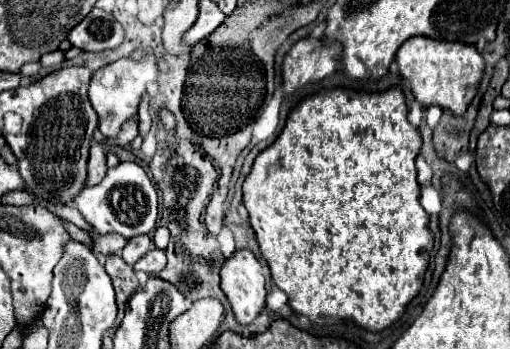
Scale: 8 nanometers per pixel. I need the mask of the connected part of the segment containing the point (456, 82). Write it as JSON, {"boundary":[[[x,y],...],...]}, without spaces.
{"boundary":[[[411,37],[411,41],[405,41],[399,47],[395,61],[401,75],[409,79],[415,99],[423,107],[439,105],[443,109],[451,109],[453,115],[463,115],[467,111],[469,103],[477,95],[477,87],[485,71],[485,61],[473,45],[457,41],[431,41],[431,37]]]}

